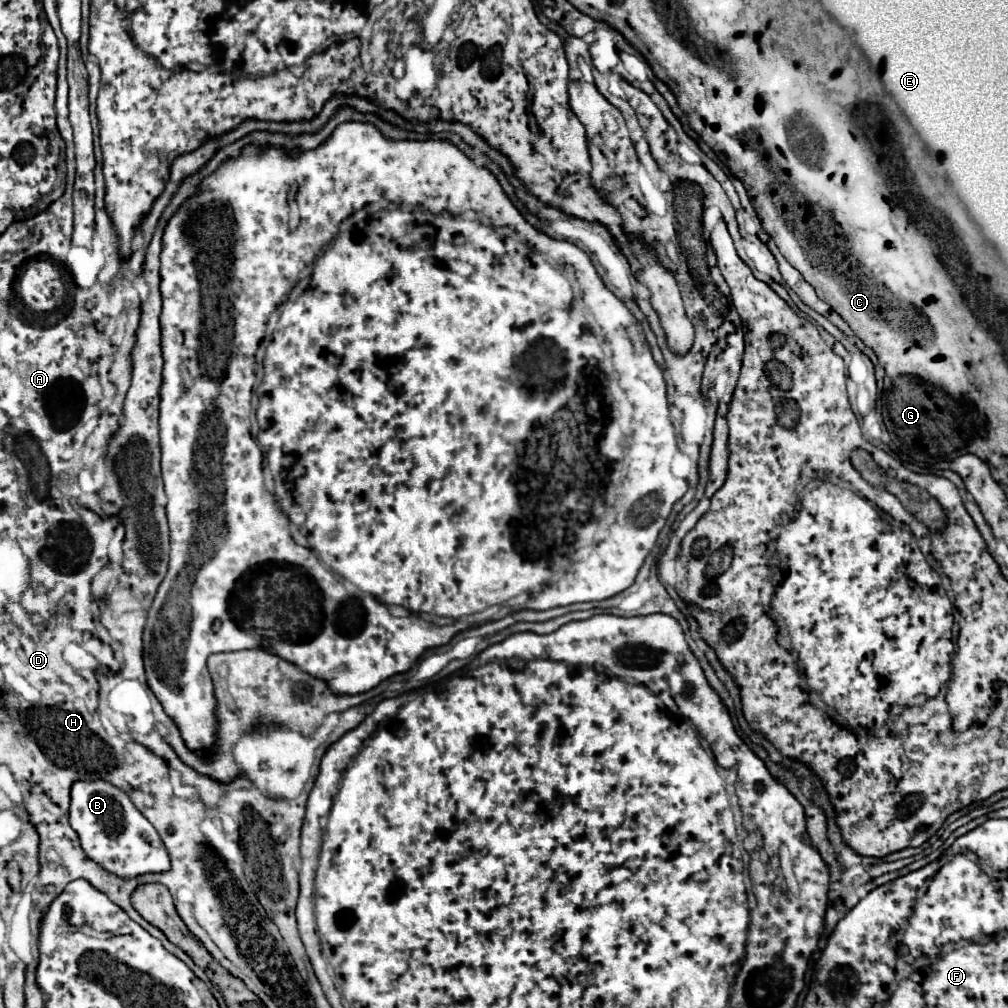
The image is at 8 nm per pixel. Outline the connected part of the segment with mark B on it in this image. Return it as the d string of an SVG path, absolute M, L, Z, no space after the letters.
M79 780L73 784L69 822L71 828L79 834L83 852L103 870L123 880L171 870L169 854L153 824L133 806L123 790L105 780Z

